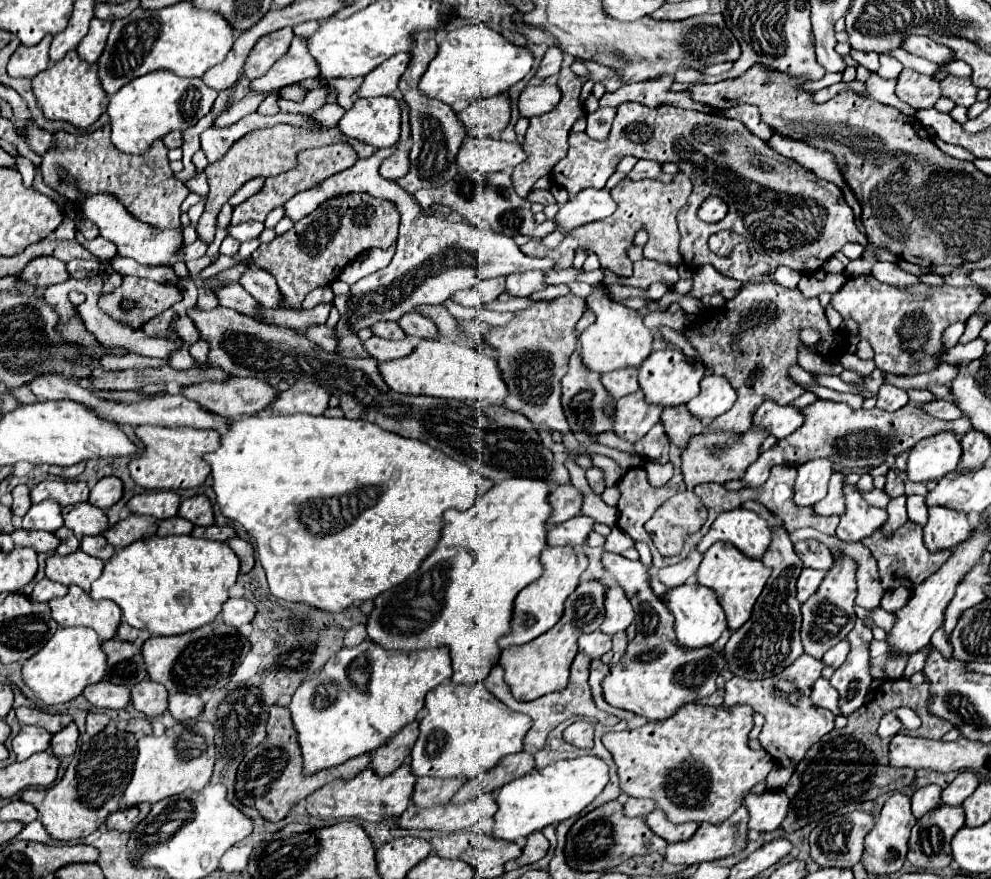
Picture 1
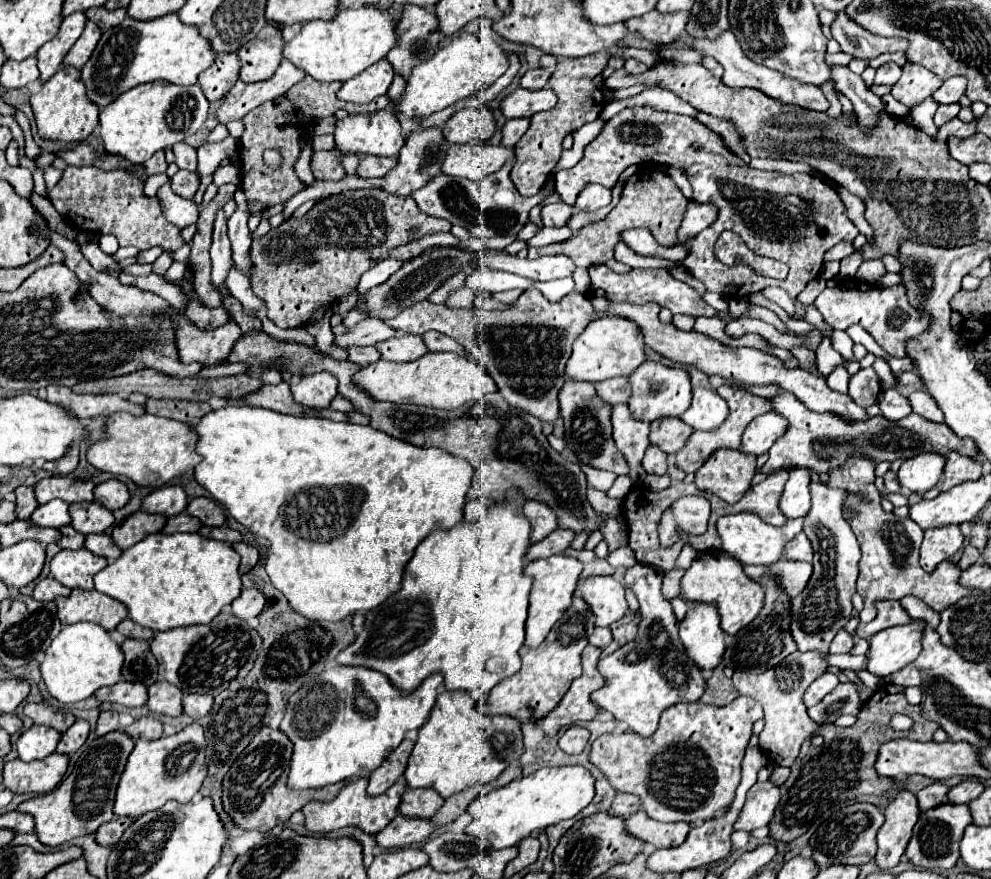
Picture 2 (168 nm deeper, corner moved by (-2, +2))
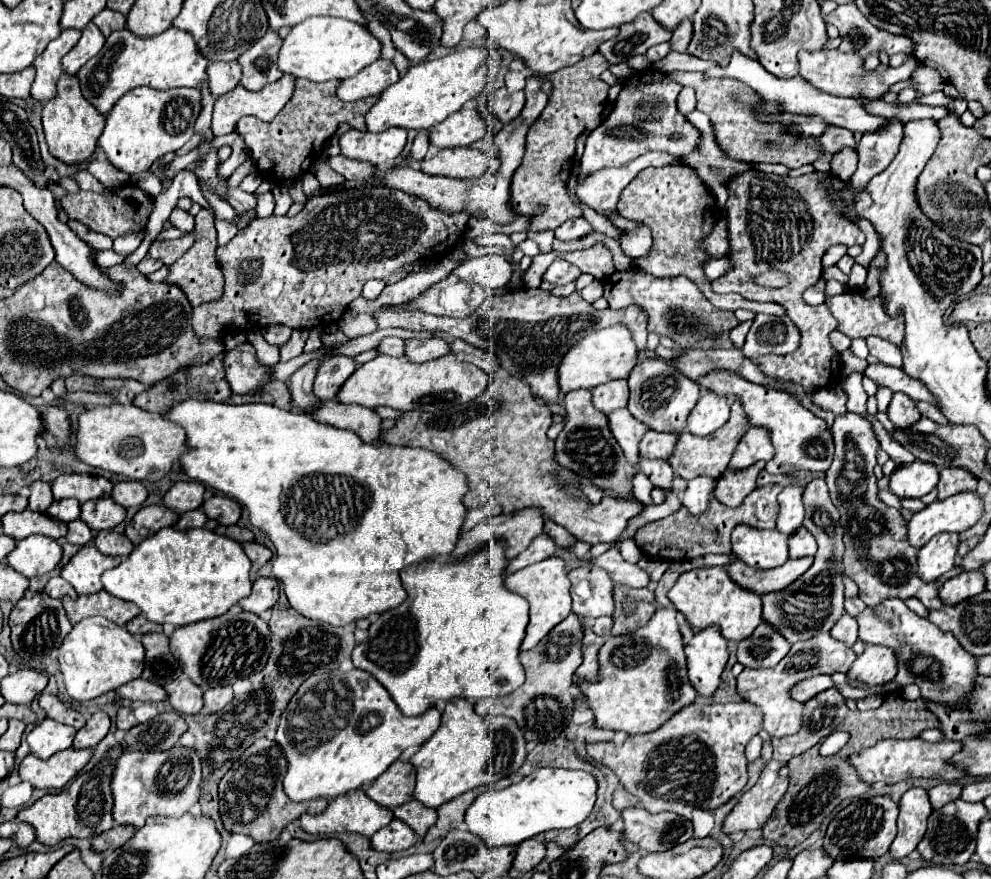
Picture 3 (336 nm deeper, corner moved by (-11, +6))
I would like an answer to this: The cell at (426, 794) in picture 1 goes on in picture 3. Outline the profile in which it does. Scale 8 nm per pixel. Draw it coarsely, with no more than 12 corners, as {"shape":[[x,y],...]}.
{"shape":[[412,799],[392,811],[420,839],[436,823],[436,809]]}

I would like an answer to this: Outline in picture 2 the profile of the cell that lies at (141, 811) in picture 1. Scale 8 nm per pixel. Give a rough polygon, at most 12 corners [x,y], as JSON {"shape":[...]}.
{"shape":[[115,817],[97,829],[99,845],[115,845],[133,817]]}

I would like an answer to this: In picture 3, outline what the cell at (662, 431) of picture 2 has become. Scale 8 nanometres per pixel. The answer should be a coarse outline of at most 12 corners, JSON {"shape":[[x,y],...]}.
{"shape":[[648,431],[638,445],[640,459],[668,459],[676,437]]}

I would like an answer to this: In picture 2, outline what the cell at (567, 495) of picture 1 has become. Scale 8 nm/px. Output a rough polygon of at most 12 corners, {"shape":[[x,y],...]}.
{"shape":[[527,501],[533,543],[557,529],[555,511],[545,501]]}

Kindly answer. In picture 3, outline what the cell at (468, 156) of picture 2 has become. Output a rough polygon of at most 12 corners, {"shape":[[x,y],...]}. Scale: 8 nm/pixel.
{"shape":[[472,147],[440,149],[424,159],[428,175],[482,177],[500,161]]}

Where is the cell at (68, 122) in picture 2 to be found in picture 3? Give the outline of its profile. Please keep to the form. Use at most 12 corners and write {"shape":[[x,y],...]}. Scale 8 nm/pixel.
{"shape":[[74,75],[44,103],[50,155],[66,165],[92,157],[106,117]]}

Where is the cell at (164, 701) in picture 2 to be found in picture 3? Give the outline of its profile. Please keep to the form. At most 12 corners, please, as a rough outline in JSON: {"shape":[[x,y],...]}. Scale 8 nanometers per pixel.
{"shape":[[188,679],[166,685],[170,705],[182,715],[200,713],[202,689]]}

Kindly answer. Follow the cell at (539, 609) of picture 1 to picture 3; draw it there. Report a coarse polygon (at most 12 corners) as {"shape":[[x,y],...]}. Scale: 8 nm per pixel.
{"shape":[[548,557],[504,577],[530,605],[524,651],[572,611],[566,563]]}

